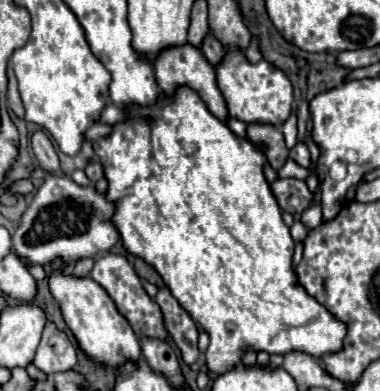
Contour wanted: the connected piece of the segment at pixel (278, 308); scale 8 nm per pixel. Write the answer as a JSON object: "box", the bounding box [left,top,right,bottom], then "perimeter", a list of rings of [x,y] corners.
{"box":[92,86,346,374],"perimeter":[[[180,86],[172,96],[160,94],[158,102],[152,106],[132,104],[132,106],[124,106],[124,110],[126,110],[126,120],[120,124],[114,124],[110,136],[92,142],[92,148],[94,148],[96,156],[100,158],[100,164],[104,168],[104,176],[108,180],[106,200],[114,204],[114,214],[112,214],[110,222],[120,232],[122,246],[130,254],[134,254],[134,256],[142,258],[146,264],[154,266],[156,272],[162,276],[164,284],[170,288],[172,296],[180,302],[180,306],[192,316],[194,322],[198,322],[210,334],[210,344],[204,352],[206,368],[214,374],[228,372],[230,368],[240,364],[244,346],[252,346],[256,352],[266,350],[268,354],[286,354],[290,350],[304,350],[306,354],[310,354],[314,358],[320,358],[324,352],[340,350],[342,340],[346,336],[346,326],[342,322],[334,320],[334,316],[330,316],[322,304],[318,304],[312,296],[306,294],[306,290],[302,286],[296,284],[296,274],[292,270],[294,240],[290,236],[290,228],[282,220],[282,208],[278,206],[278,200],[264,176],[266,152],[262,152],[262,148],[258,148],[258,144],[254,144],[250,138],[236,136],[222,120],[218,120],[208,110],[204,100],[188,86]]]}

